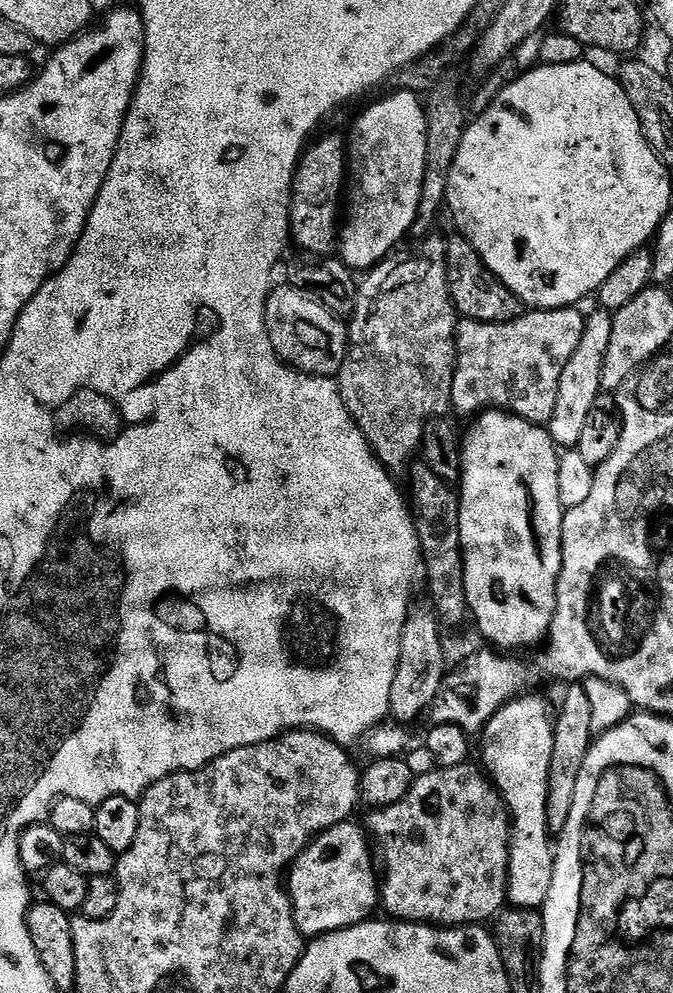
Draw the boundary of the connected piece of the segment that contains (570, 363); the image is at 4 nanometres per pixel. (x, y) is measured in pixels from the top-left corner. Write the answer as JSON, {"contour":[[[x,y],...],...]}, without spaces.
{"contour":[[[596,310],[593,316],[589,315],[585,319],[580,339],[576,341],[576,348],[566,362],[566,370],[562,370],[552,419],[546,425],[546,431],[551,436],[553,444],[561,449],[575,449],[589,416],[597,407],[596,394],[600,394],[602,390],[600,374],[606,356],[606,346],[610,344],[611,333],[612,316],[607,311]]]}

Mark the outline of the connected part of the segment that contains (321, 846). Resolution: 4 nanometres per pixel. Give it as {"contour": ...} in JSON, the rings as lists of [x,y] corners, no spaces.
{"contour":[[[352,822],[335,824],[333,828],[329,828],[326,832],[321,832],[311,844],[305,848],[304,853],[292,863],[292,867],[286,872],[286,896],[290,901],[290,909],[292,911],[292,921],[296,923],[296,929],[300,935],[305,938],[315,938],[317,936],[325,936],[327,932],[337,932],[343,928],[353,928],[355,924],[365,923],[373,915],[372,907],[378,904],[378,872],[372,869],[372,864],[368,861],[368,848],[364,845],[364,832],[360,828],[355,828]]]}

